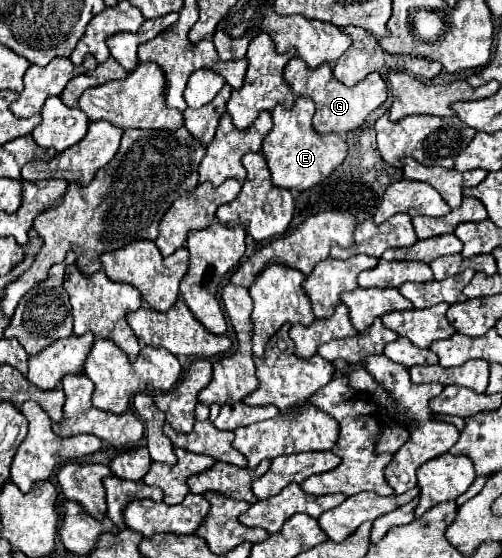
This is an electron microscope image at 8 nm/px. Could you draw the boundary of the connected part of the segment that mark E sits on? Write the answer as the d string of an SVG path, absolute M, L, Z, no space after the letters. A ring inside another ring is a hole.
M298 96L292 108L276 106L272 110L274 118L274 128L268 132L268 136L262 142L262 154L268 160L270 172L272 172L272 182L280 188L296 188L296 190L308 190L328 178L334 168L338 168L346 154L346 142L340 134L318 134L312 126L312 116L314 116L314 102L308 96Z

